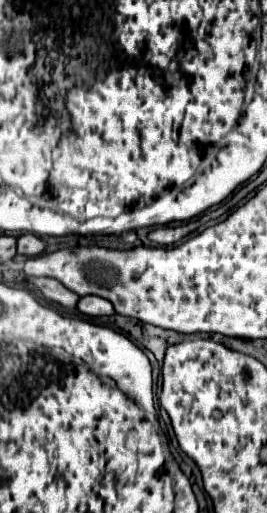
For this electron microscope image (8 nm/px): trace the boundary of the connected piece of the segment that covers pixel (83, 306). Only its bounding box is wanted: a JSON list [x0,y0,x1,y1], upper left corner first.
[78,295,114,317]

